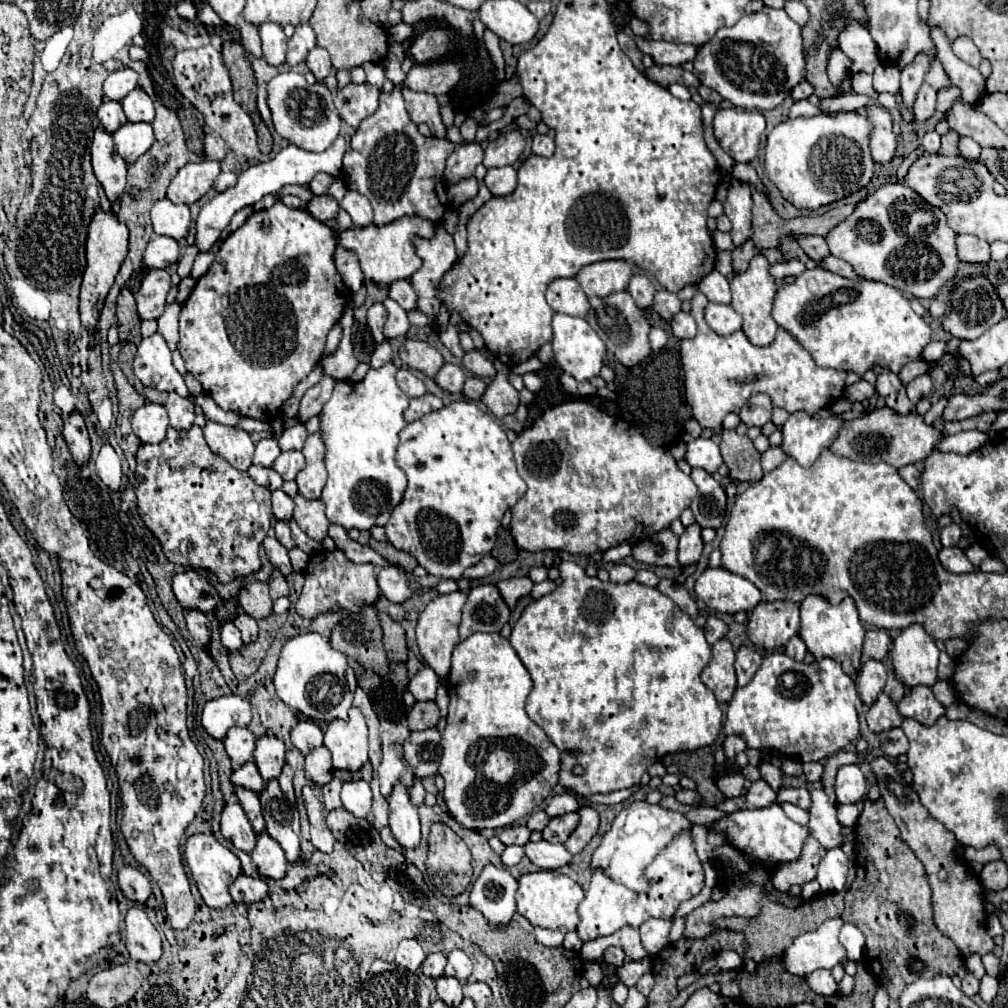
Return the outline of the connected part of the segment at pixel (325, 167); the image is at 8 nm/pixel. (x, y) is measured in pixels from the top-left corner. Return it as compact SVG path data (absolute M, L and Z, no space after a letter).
M338 137L336 143L332 143L332 147L328 147L322 153L312 153L312 151L304 151L304 149L300 149L296 145L288 145L272 161L258 163L258 165L248 167L246 171L242 171L238 175L238 181L236 181L234 187L218 193L212 201L208 201L200 209L198 219L196 219L196 241L194 241L194 245L198 247L198 253L212 251L212 247L220 241L222 231L230 225L234 213L240 211L246 205L254 205L264 195L276 193L280 187L292 185L292 183L294 185L306 185L320 171L324 171L324 173L328 173L332 177L338 177L342 173L342 157L344 157L344 153L346 153L346 141L344 141L344 137Z

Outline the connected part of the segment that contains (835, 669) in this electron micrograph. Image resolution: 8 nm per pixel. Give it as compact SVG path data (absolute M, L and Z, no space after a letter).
M786 653L766 655L754 679L746 687L738 687L726 713L726 735L738 733L752 749L776 749L784 757L802 761L820 761L854 743L858 737L858 715L854 707L856 699L854 681L832 659L822 659L812 665L796 663Z

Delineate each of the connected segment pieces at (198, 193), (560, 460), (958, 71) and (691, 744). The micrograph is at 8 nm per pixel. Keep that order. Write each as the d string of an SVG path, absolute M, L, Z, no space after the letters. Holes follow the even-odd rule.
M204 159L200 163L188 163L172 179L166 197L172 203L192 205L212 189L212 183L218 173L220 173L220 163L212 159Z
M586 401L566 402L546 411L530 429L518 435L512 449L518 475L526 481L528 491L516 507L512 507L510 533L516 545L530 553L564 549L568 553L592 555L606 551L628 539L638 521L644 523L644 531L668 527L698 493L690 475L676 467L676 459L670 451L652 447L636 427L602 413Z
M932 29L932 39L936 43L938 59L944 63L948 77L956 87L960 87L960 99L964 103L976 103L978 97L984 93L984 79L976 67L966 65L962 59L958 59L950 47L950 41L940 29Z
M562 561L560 565L560 573L562 573L562 583L546 597L532 601L522 617L516 621L516 625L512 627L512 635L510 635L510 643L514 647L514 651L518 653L520 661L524 663L524 667L528 669L534 687L526 699L526 713L528 717L544 729L544 733L550 737L550 741L560 749L560 785L572 789L578 795L592 795L592 793L612 793L612 791L620 791L620 789L628 789L640 783L642 775L648 771L648 767L656 761L660 761L664 755L668 753L676 753L676 751L696 751L700 747L712 745L722 729L722 711L720 705L714 697L714 693L700 681L700 671L708 665L710 657L712 657L712 647L706 643L704 639L704 631L700 627L694 625L694 621L680 611L680 607L676 607L676 603L672 599L668 599L664 593L660 593L656 587L648 587L636 581L618 585L618 583L604 583L598 577L588 577L584 573L584 569L572 561ZM574 765L582 765L584 773L580 777L572 775L572 767Z

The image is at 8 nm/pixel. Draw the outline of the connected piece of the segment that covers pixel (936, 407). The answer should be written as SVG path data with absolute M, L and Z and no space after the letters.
M948 397L941 398L938 403L932 405L929 411L923 416L928 424L933 424L938 418L941 417L948 402Z

